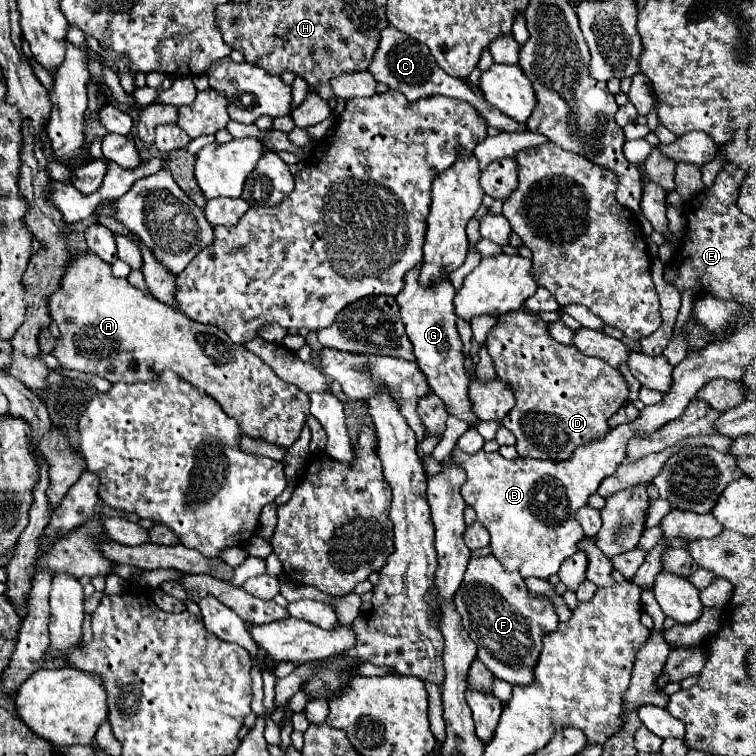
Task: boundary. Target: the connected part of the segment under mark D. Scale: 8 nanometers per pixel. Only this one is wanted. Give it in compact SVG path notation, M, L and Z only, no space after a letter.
M526 310L502 314L486 346L496 374L512 386L516 396L516 406L506 414L502 426L516 436L516 450L522 458L568 460L580 444L606 436L608 418L630 402L630 386L616 368L556 342L538 314Z

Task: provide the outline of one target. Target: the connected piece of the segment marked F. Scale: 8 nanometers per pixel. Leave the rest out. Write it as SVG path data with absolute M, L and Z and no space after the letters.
M480 556L470 558L468 570L464 574L464 580L460 584L460 592L456 592L456 606L462 616L462 624L466 632L472 636L472 640L478 646L478 658L488 666L488 670L510 684L530 684L532 682L532 670L538 662L538 654L542 650L542 636L548 632L556 631L559 622L558 615L554 612L554 606L546 598L538 598L542 604L542 610L534 610L532 600L536 600L526 584L524 578L518 572L508 572L502 568L502 564L494 556Z

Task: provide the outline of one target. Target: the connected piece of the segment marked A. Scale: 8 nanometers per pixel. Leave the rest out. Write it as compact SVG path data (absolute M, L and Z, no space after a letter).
M88 250L70 254L68 272L64 272L60 288L48 296L48 310L60 330L60 338L56 340L52 356L56 356L60 366L68 370L94 374L114 384L150 380L154 374L170 368L196 388L210 394L222 406L222 410L228 412L228 416L238 420L244 434L284 448L292 446L306 426L306 418L310 416L306 392L300 392L300 388L292 384L284 384L284 380L280 380L272 368L268 368L242 344L232 344L224 330L210 324L192 322L176 308L168 308L168 304L156 300L152 294L134 288L126 278L116 278L112 274L112 266L104 264L104 260L92 256Z

